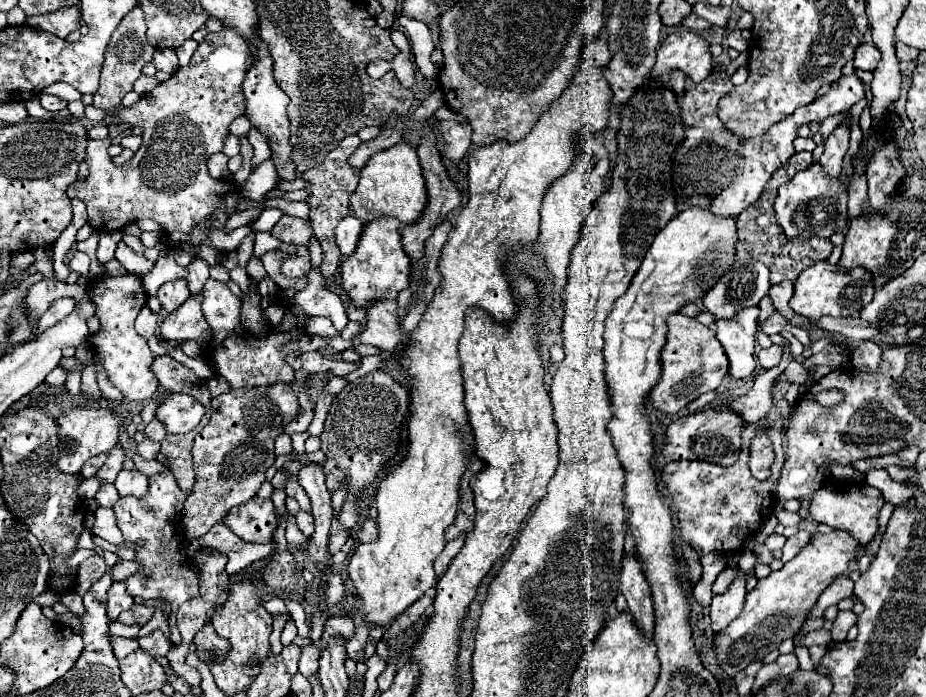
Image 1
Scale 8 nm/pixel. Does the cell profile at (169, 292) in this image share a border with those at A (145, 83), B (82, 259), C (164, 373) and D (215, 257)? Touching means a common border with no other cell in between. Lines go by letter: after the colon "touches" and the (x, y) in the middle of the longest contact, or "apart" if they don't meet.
A: apart
B: apart
C: apart
D: apart

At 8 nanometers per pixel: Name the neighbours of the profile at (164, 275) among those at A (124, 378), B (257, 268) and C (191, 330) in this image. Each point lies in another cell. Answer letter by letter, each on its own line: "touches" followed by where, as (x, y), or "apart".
A: touches (143, 285)
B: apart
C: apart

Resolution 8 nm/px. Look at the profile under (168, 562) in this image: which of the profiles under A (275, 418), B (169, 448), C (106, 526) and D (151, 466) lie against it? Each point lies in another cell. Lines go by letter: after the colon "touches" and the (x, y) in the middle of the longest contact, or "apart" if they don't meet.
A: touches (180, 516)
B: touches (177, 482)
C: touches (117, 525)
D: touches (158, 473)

